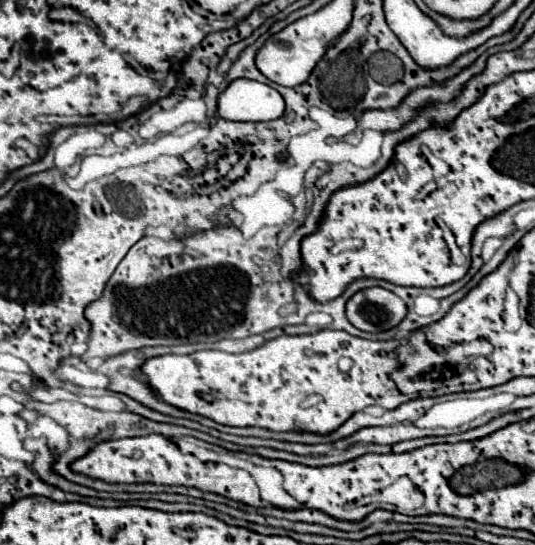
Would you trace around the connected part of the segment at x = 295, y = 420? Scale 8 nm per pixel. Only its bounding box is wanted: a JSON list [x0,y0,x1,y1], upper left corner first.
[143,329,435,435]

